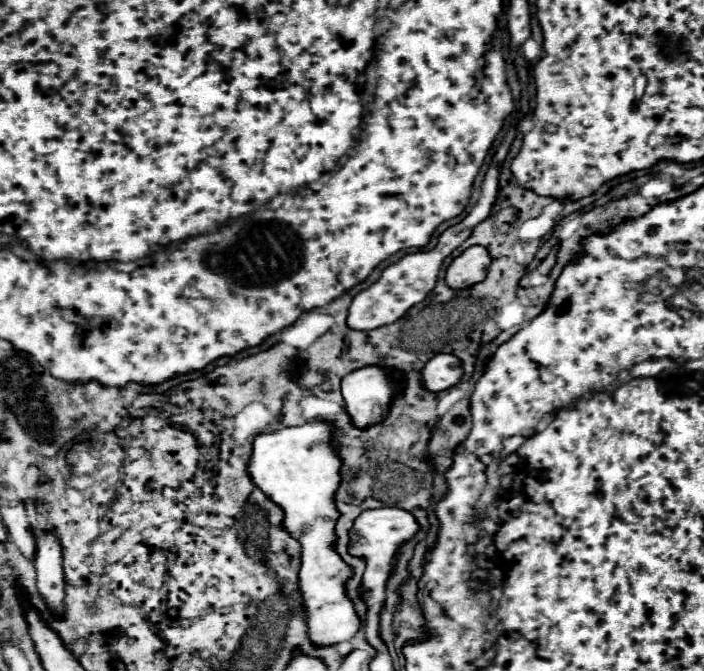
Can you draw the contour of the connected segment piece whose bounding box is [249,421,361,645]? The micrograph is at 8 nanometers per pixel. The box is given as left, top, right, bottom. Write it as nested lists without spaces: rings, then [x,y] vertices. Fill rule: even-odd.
[[[309,421],[301,427],[285,427],[281,431],[263,433],[253,443],[253,457],[249,463],[249,475],[253,483],[269,495],[277,505],[285,511],[283,527],[301,543],[301,571],[299,571],[299,587],[307,607],[307,627],[309,637],[317,645],[335,645],[353,639],[353,635],[361,627],[361,619],[347,597],[347,581],[353,577],[353,567],[349,567],[337,553],[337,535],[335,523],[341,515],[337,509],[337,485],[341,485],[341,457],[337,453],[337,439],[333,437],[335,427],[331,421]]]

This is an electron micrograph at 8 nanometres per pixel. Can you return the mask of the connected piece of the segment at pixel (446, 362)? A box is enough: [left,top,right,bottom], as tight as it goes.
[421,353,463,393]

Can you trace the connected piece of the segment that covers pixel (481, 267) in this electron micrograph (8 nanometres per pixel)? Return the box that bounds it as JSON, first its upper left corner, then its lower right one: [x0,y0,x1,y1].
[445,245,491,289]

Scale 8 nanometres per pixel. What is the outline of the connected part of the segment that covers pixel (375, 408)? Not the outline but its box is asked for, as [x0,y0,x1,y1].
[341,365,401,429]

